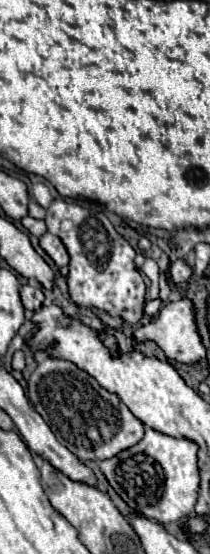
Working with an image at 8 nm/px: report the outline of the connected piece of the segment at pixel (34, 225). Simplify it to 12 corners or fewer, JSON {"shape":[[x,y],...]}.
{"shape":[[26,215],[20,219],[32,235],[42,237],[46,223]]}

